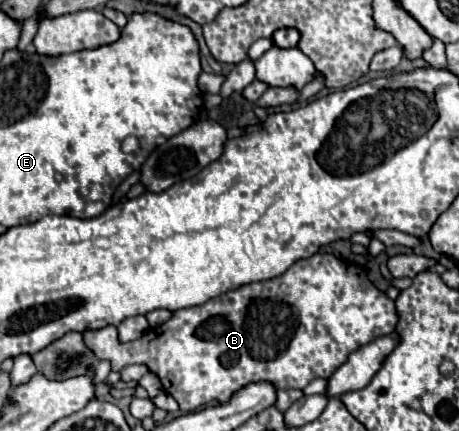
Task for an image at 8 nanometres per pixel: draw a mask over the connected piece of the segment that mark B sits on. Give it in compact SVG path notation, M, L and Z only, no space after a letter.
M314 254L292 264L278 278L244 284L206 304L176 310L172 320L154 330L150 328L138 340L120 342L116 326L102 328L100 332L84 332L84 340L88 340L88 348L92 348L100 360L110 362L112 372L128 364L148 366L148 370L160 378L164 392L188 414L196 412L196 408L204 408L212 400L230 400L236 390L250 382L268 380L278 388L304 388L314 378L330 378L348 360L350 352L380 336L388 336L396 324L398 312L394 300L370 282L362 266L352 262L350 268L348 262L332 254Z

